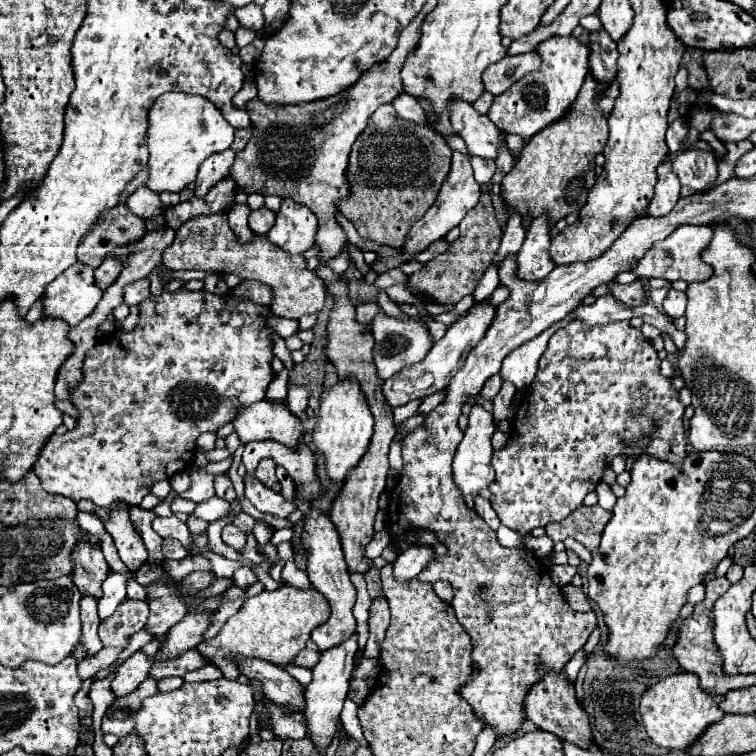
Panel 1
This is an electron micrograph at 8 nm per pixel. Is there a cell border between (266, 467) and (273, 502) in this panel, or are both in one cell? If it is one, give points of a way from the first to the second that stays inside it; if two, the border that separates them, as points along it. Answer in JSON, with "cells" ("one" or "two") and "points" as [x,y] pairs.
{"cells":"two","points":[[255,476],[255,478],[258,479],[258,481],[261,481],[266,487],[273,489],[275,492],[280,492]]}

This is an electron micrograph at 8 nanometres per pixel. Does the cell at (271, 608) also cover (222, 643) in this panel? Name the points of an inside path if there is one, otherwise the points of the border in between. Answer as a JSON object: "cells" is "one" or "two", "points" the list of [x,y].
{"cells":"one","points":[[247,630]]}

